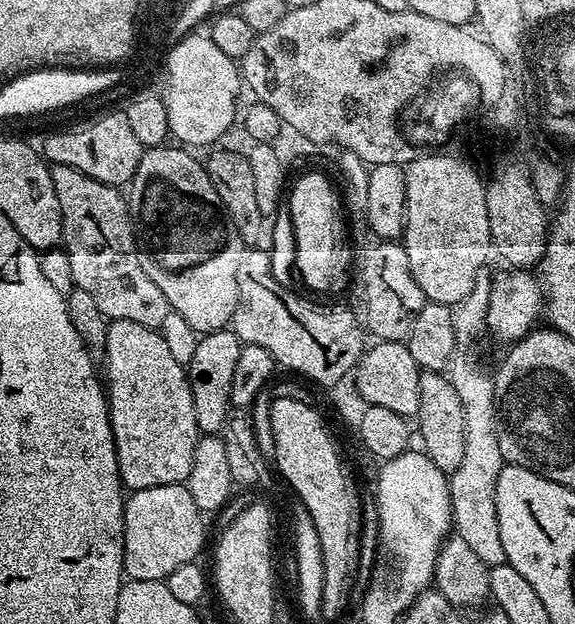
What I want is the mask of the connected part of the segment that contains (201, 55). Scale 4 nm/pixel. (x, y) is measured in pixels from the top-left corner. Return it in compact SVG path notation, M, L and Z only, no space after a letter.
M190 33L172 45L167 51L161 67L161 82L158 85L165 93L159 97L167 111L170 136L182 146L196 149L201 145L212 146L233 123L237 109L237 97L243 89L243 78L236 60L229 57L215 45L208 34Z

